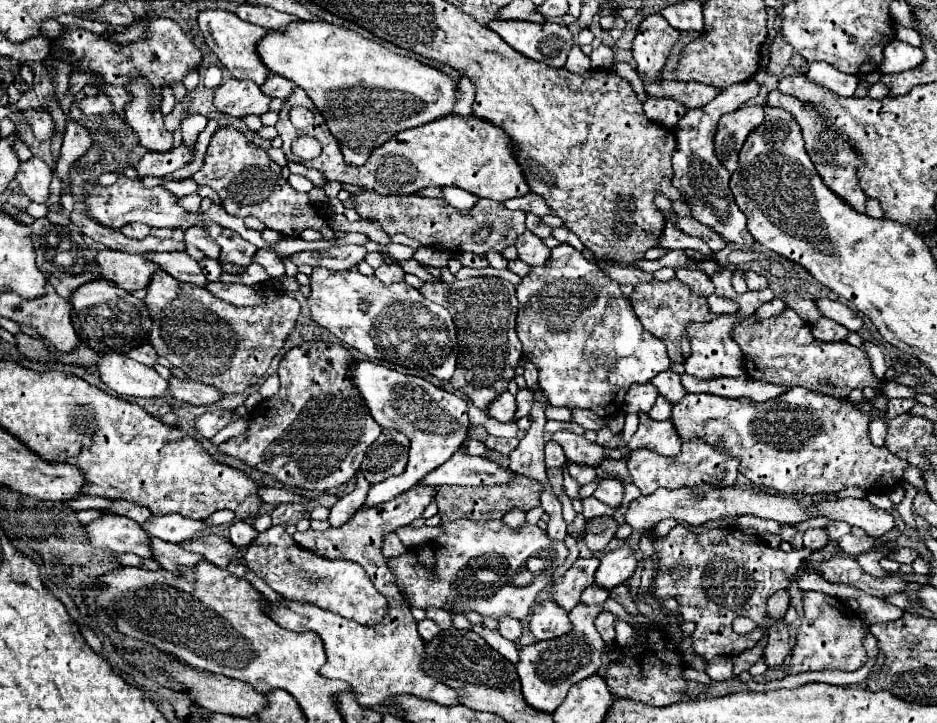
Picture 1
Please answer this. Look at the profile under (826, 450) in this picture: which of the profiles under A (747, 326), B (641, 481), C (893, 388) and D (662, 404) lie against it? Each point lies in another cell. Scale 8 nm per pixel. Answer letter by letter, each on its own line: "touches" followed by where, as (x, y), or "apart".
A: touches (805, 387)
B: touches (681, 446)
C: apart
D: touches (661, 420)

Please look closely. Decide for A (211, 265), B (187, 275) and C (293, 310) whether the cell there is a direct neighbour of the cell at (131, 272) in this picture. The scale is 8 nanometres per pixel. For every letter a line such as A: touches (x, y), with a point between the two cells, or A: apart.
A: apart
B: touches (152, 261)
C: touches (152, 277)

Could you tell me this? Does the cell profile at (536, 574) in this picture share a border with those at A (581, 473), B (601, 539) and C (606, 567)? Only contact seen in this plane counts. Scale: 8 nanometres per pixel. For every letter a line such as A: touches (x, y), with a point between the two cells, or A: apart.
A: apart
B: apart
C: apart

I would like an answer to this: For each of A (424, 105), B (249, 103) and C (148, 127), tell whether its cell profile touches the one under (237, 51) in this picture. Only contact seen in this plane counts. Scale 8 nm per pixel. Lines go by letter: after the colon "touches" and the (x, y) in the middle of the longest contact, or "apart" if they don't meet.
A: touches (259, 54)
B: touches (246, 79)
C: apart

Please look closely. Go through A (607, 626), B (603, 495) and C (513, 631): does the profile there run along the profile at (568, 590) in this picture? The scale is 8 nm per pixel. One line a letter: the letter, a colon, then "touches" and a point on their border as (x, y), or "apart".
A: apart
B: apart
C: apart

